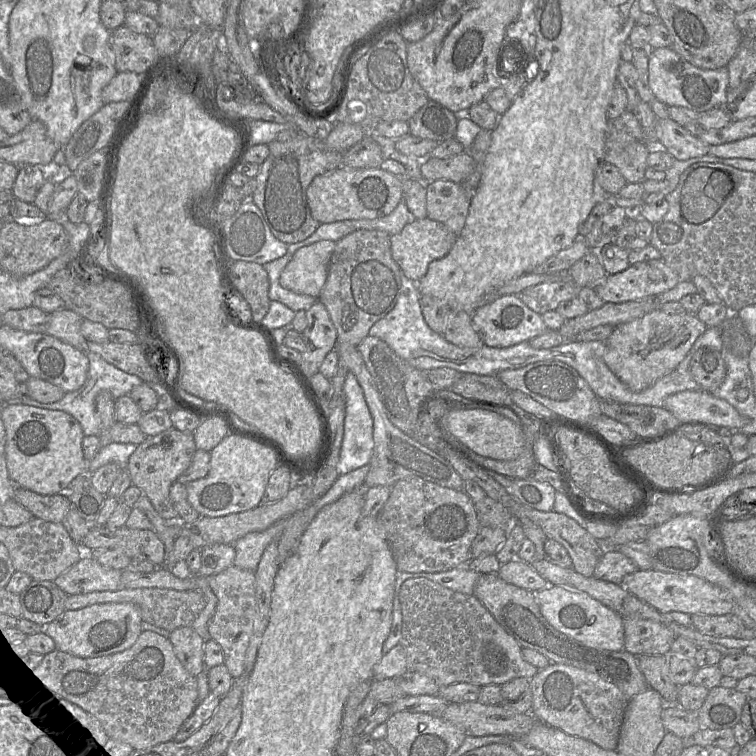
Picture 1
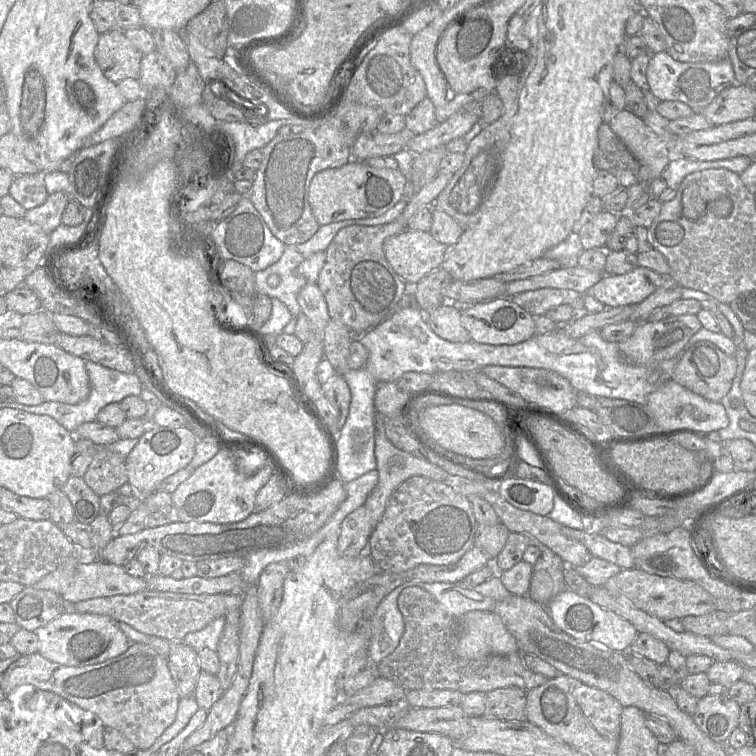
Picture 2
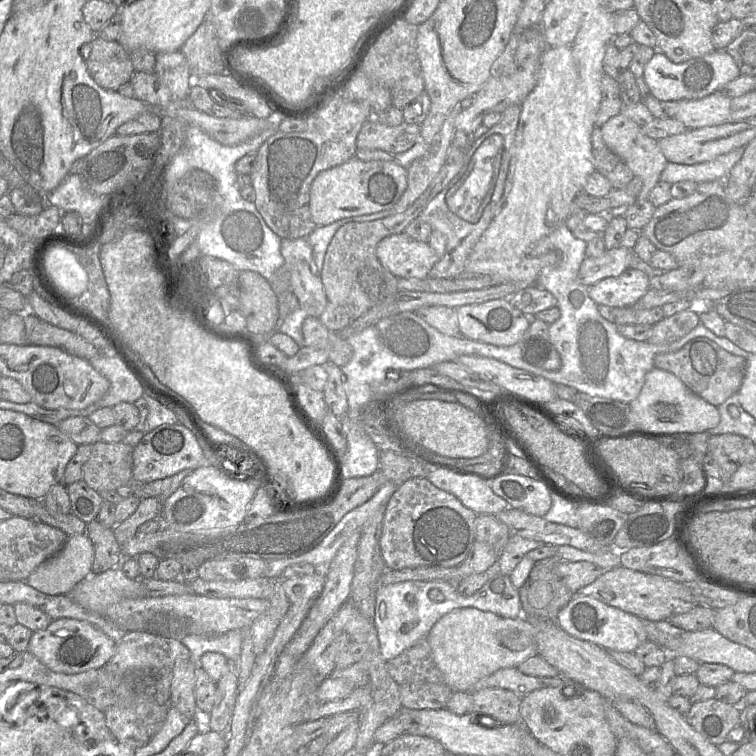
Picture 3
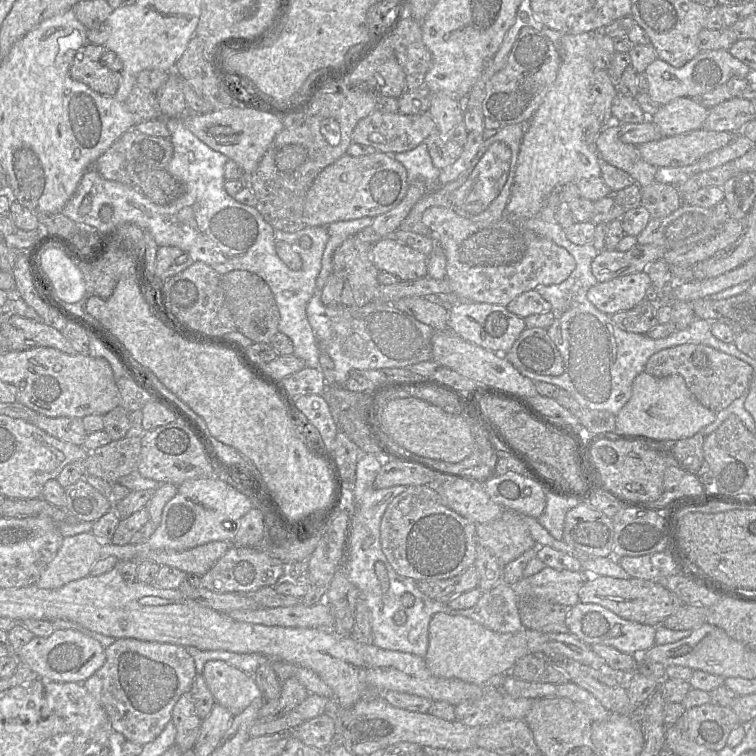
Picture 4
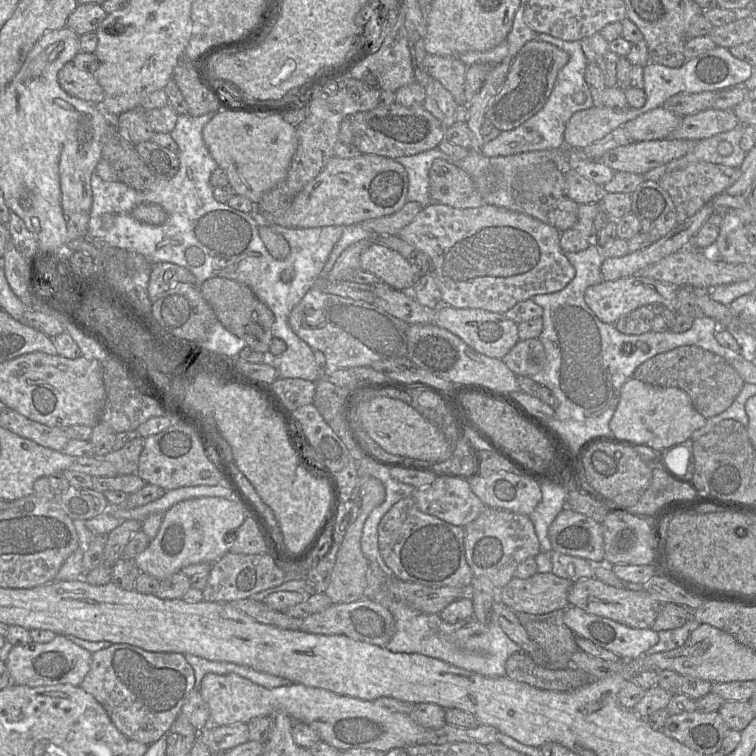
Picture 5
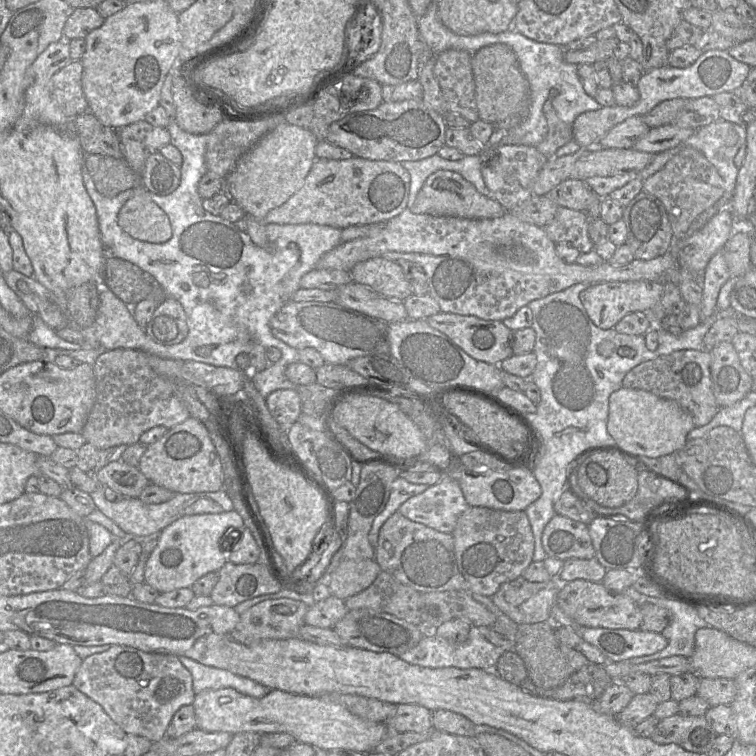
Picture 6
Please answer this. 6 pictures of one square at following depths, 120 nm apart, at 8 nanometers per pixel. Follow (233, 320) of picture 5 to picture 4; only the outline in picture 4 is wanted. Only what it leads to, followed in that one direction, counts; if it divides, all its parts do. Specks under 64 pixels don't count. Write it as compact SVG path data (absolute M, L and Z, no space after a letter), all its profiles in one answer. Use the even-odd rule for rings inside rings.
M233 270L220 275L220 281L237 330L253 342L270 343L271 338L279 332L280 313L269 285L246 270Z

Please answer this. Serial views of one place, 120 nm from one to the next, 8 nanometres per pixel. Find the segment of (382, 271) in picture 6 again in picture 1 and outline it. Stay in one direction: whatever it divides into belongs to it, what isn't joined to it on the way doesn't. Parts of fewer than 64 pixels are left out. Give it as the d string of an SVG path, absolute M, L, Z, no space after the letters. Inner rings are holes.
M428 217L412 219L400 233L390 235L391 255L401 272L410 280L418 282L426 274L432 261L441 259L448 254L456 238L457 236L443 224Z

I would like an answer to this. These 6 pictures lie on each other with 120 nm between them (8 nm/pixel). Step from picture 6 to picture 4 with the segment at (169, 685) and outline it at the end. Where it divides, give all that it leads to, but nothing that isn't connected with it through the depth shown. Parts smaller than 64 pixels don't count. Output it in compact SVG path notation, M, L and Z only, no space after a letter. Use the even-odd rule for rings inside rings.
M119 638L105 648L104 665L90 676L84 687L101 703L115 731L134 743L144 745L155 740L172 720L172 711L179 698L191 691L197 675L195 662L184 646L135 638Z

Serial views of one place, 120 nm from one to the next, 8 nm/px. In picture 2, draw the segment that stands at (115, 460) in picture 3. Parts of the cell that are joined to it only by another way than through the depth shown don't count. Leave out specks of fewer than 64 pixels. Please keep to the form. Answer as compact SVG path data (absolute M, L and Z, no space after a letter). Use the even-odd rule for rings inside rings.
M98 445L83 479L99 496L118 491L121 485L128 482L126 458L106 445Z

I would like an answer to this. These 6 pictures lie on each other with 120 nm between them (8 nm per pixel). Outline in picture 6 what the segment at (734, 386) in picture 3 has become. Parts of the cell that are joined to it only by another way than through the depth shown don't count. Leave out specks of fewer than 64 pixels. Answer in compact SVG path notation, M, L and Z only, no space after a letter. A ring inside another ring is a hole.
M679 350L661 355L631 369L623 378L622 387L645 390L675 401L692 415L695 427L701 427L708 424L720 409L712 390L711 358L707 350Z

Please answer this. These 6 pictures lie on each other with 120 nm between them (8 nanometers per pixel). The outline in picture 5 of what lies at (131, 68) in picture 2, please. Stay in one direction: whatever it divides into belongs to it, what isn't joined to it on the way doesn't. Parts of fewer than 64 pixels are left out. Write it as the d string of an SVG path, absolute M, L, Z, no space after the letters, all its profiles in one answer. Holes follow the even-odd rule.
M79 51L58 72L58 82L69 95L100 105L104 99L102 87L89 70L89 65L98 62L94 52Z

